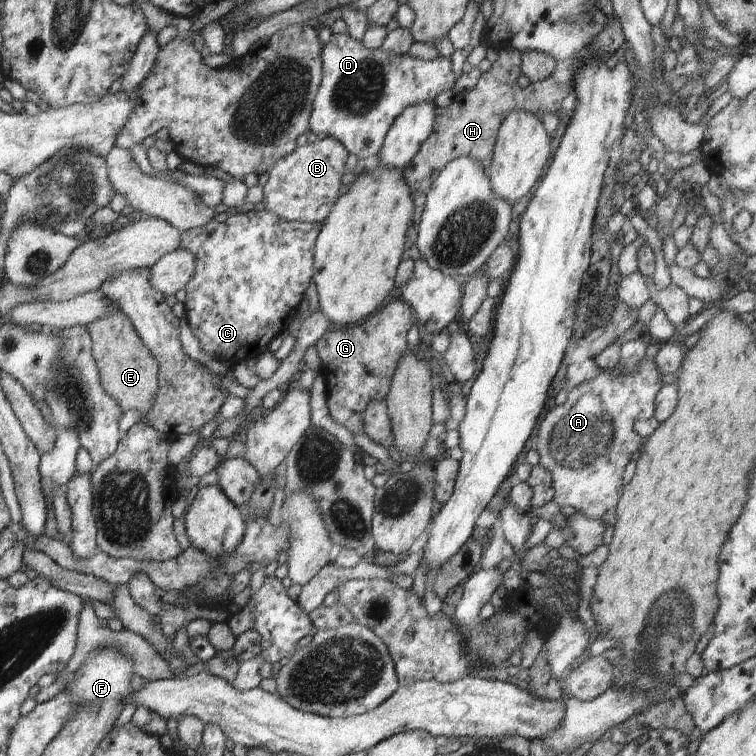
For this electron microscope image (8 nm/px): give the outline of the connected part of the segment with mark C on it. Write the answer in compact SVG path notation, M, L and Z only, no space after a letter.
M258 210L258 212L248 212L247 214L236 214L230 216L226 222L208 222L205 226L194 228L191 230L180 231L180 244L178 249L188 250L190 254L194 254L196 260L194 275L192 279L186 284L186 315L190 331L194 334L194 338L198 340L198 344L206 354L228 362L229 365L236 366L240 362L247 362L253 358L257 358L268 350L270 342L281 333L289 330L290 324L294 321L298 314L298 308L301 302L305 299L305 293L313 281L313 260L315 252L315 243L322 230L323 223L306 223L306 222L286 222L282 218L278 218L276 214L270 214L268 210Z

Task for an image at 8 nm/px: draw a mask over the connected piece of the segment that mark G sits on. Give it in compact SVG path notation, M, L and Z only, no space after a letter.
M398 298L358 326L331 327L315 345L321 361L320 375L326 384L330 417L350 433L364 435L364 410L370 402L387 398L398 362L409 351L407 338L415 322L412 308Z

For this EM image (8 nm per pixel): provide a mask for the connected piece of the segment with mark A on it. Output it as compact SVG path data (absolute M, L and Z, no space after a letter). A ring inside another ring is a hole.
M646 357L640 360L634 374L620 373L613 379L610 369L606 369L594 380L571 388L565 404L551 409L542 422L538 422L538 442L534 443L534 448L540 456L539 465L552 475L553 500L560 508L570 506L588 518L614 526L617 502L623 493L622 474L642 442L635 424L654 417L654 400L664 386L659 380L660 375L655 360Z

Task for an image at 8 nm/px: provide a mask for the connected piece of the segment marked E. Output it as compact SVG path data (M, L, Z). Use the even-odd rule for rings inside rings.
M113 303L110 312L104 318L90 322L86 328L92 340L92 356L98 366L102 388L122 406L122 412L138 410L146 417L158 391L158 366L138 337L132 322Z

